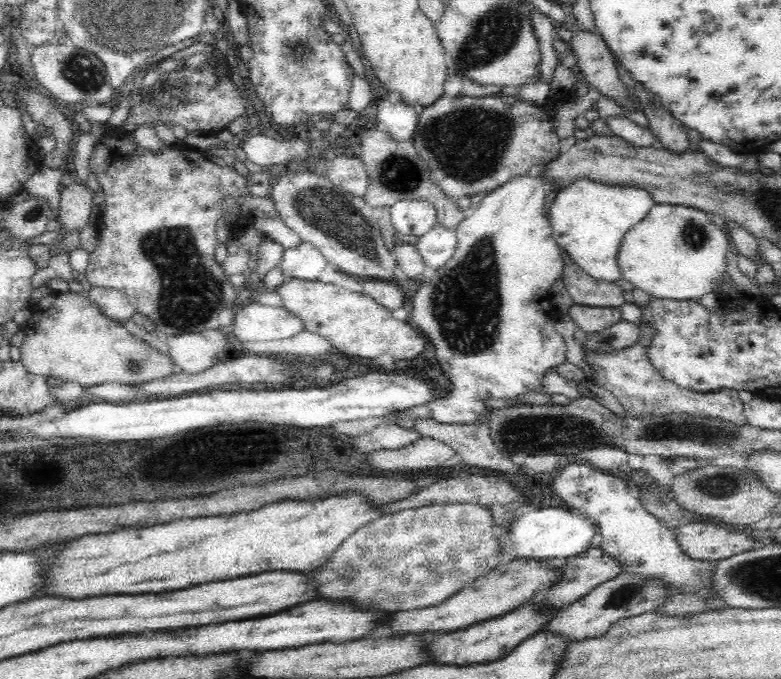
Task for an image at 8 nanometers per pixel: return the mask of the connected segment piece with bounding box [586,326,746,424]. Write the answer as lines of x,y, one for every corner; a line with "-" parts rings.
642,326
641,335
632,346
610,352
611,354
598,352
599,354
596,355
586,355
587,363
594,370
592,381
608,387
608,390
616,396
618,402
624,407
625,412
634,416
639,417
644,413
658,415
664,413
690,413
720,417
720,419
732,423
746,423
743,402
738,396
738,391
726,388
718,390
716,393
689,392
686,389
680,389
662,377
648,359
647,350
652,333
647,326

